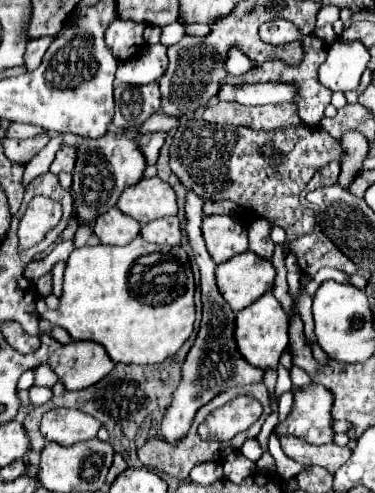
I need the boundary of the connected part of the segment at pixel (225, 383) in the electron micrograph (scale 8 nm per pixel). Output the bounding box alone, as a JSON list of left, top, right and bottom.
[160,190,264,442]

